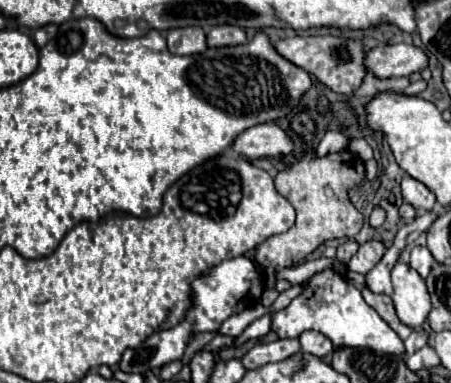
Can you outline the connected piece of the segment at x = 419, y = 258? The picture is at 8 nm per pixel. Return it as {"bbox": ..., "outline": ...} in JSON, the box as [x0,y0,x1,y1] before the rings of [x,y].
{"bbox":[409,246,435,278],"outline":[[[415,246],[415,248],[411,250],[411,262],[409,262],[409,266],[411,266],[413,270],[417,270],[421,278],[425,278],[425,276],[431,272],[433,262],[435,262],[435,260],[433,260],[431,252],[429,252],[425,246]]]}

